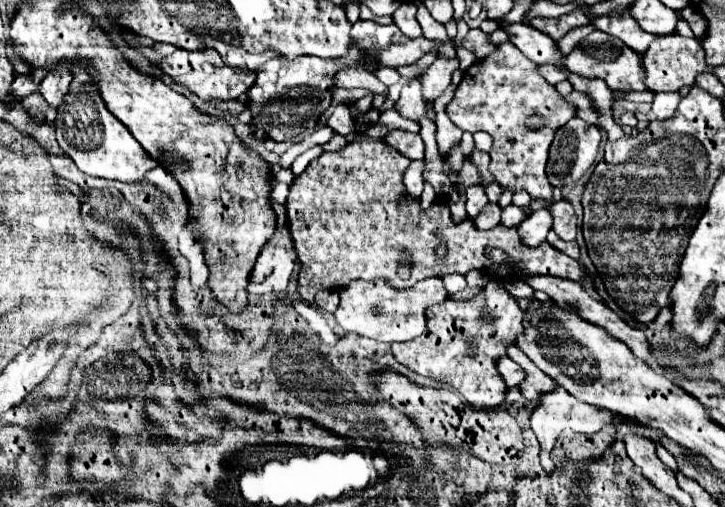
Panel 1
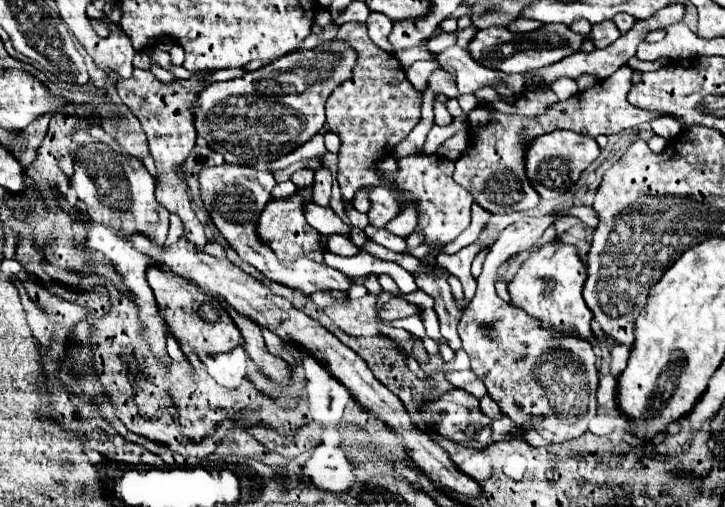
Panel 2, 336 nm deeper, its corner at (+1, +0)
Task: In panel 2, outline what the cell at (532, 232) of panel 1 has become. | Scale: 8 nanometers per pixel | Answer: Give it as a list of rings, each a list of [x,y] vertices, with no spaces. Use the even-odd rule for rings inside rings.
[[[460,349],[454,358],[454,363],[444,363],[443,370],[444,372],[450,371],[462,371],[470,369],[470,360],[467,353]]]

